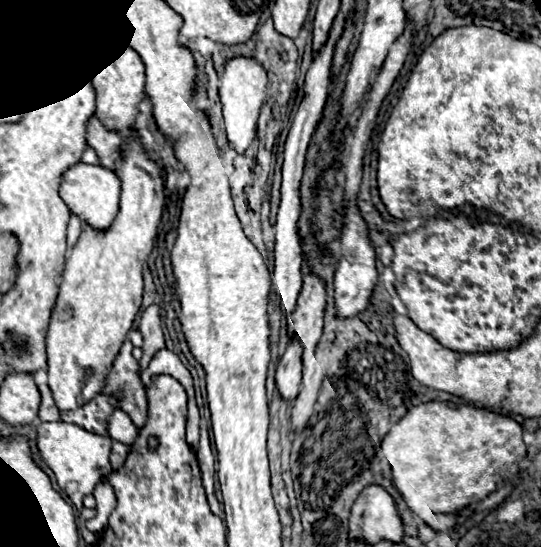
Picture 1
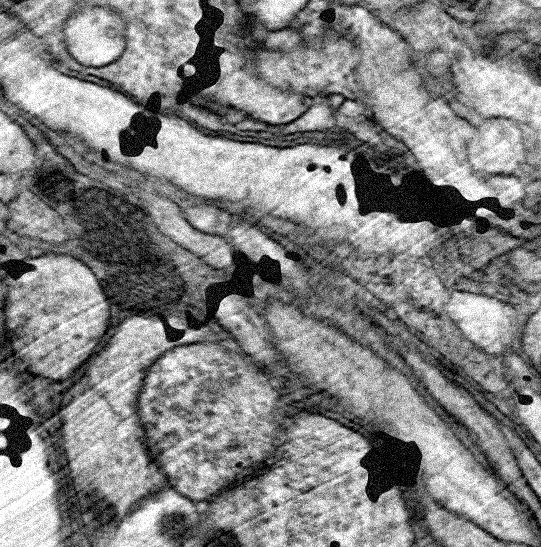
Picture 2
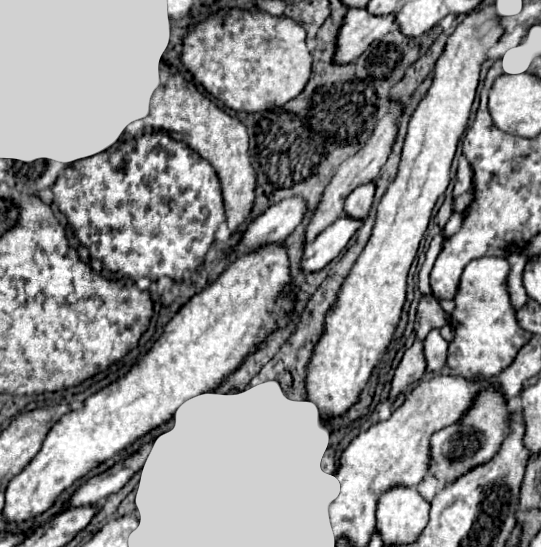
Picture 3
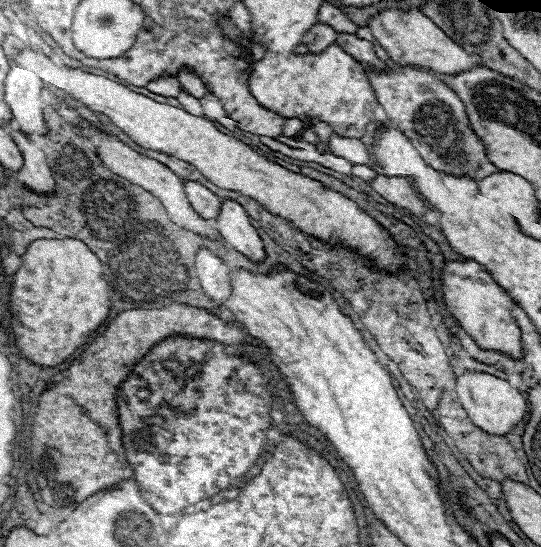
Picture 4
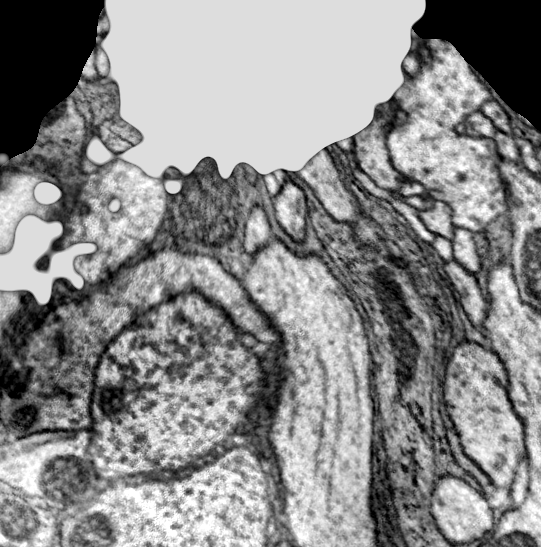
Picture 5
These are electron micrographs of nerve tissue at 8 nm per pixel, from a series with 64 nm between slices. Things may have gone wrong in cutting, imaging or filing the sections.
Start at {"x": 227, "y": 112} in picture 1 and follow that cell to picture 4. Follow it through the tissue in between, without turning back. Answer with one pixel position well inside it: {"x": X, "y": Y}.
{"x": 494, "y": 404}

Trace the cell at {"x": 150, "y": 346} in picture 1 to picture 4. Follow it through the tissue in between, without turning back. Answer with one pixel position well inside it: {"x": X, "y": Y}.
{"x": 395, "y": 189}

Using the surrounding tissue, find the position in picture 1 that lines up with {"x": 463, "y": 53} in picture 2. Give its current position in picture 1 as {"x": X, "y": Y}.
{"x": 25, "y": 259}

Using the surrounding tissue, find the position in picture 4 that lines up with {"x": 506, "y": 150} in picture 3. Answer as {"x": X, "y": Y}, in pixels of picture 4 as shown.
{"x": 149, "y": 46}

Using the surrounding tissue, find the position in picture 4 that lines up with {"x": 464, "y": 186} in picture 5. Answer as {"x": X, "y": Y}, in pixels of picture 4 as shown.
{"x": 330, "y": 99}

